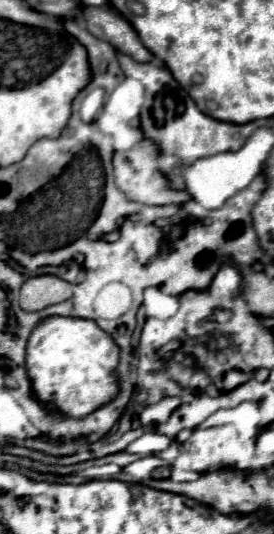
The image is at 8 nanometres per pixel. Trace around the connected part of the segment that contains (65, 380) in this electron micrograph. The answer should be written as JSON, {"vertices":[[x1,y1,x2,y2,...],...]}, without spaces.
{"vertices":[[51,317,51,319,41,321,35,327,27,343,27,373,33,381,35,395,43,403,47,403,51,409,67,417,85,417,117,395,119,391,117,375,115,375,117,361,119,361,119,347,93,321,83,321,83,319,73,319,73,317]]}

